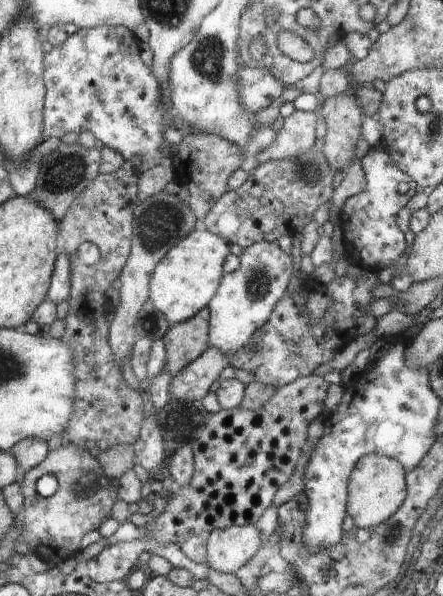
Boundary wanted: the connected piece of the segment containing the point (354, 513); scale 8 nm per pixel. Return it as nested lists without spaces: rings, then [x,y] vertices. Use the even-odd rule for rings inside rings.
[[[363,455],[355,464],[347,483],[347,513],[353,519],[354,529],[371,530],[375,525],[389,519],[403,503],[407,495],[406,470],[397,459],[377,455]]]

